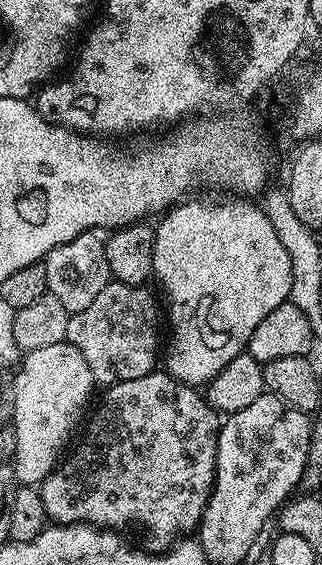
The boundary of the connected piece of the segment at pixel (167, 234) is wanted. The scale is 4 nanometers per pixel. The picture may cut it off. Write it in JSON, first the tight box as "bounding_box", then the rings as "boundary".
{"bounding_box":[153,198,292,385],"boundary":[[[230,198],[225,200],[224,203],[202,203],[199,199],[193,200],[192,203],[187,203],[188,201],[180,202],[166,212],[158,220],[155,227],[153,275],[156,280],[159,278],[159,283],[163,286],[164,293],[167,294],[167,303],[171,306],[172,339],[171,344],[168,347],[166,344],[165,347],[165,363],[167,359],[165,370],[179,383],[188,385],[206,385],[210,383],[212,379],[217,377],[217,373],[221,373],[221,369],[225,369],[225,365],[229,365],[229,361],[233,361],[233,357],[246,352],[249,337],[253,337],[253,329],[257,329],[257,325],[261,325],[261,321],[265,321],[265,317],[269,317],[269,313],[273,313],[273,309],[277,309],[277,305],[288,302],[291,298],[292,273],[289,253],[285,249],[285,245],[281,245],[281,237],[277,237],[277,229],[273,229],[273,225],[269,225],[267,212],[263,210],[258,202],[252,201],[250,198]]]}

